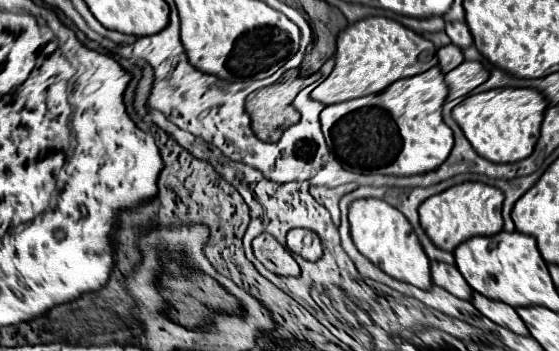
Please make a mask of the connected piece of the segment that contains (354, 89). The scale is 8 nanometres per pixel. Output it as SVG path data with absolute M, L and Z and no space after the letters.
M385 16L363 18L345 28L337 38L333 72L311 92L311 98L329 106L351 98L375 94L399 78L409 78L437 66L437 48L411 28Z

